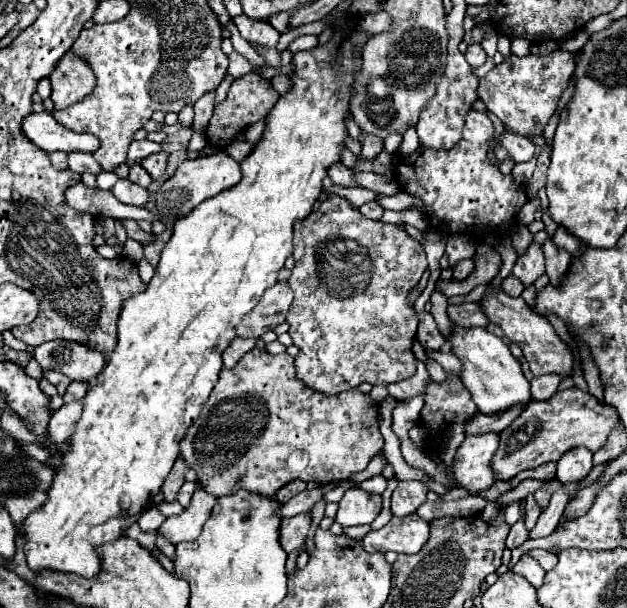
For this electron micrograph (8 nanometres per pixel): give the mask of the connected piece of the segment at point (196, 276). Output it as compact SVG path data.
M350 21L346 25L342 25L340 29L334 31L334 37L326 43L326 45L318 45L310 51L300 51L294 55L294 75L290 75L292 81L292 91L282 95L278 99L278 103L274 105L274 109L270 111L268 125L266 131L260 139L260 143L254 147L254 151L240 163L242 167L242 181L222 193L218 193L216 197L200 203L196 209L190 211L190 215L178 219L174 223L174 233L172 239L166 243L160 263L156 267L156 273L152 277L152 281L148 283L146 291L130 297L120 313L120 321L118 321L118 343L116 349L110 353L108 363L104 367L104 371L98 375L98 383L86 393L82 405L82 417L78 419L78 423L74 425L74 433L68 439L68 449L62 453L62 465L54 469L54 481L48 489L48 501L32 511L24 523L22 523L22 533L24 533L24 553L26 553L26 561L28 567L34 573L40 573L44 569L52 569L52 571L62 571L62 573L76 573L76 575L84 575L84 577L96 577L100 573L100 555L96 553L96 547L102 543L112 543L118 537L124 535L124 529L130 527L132 523L138 521L136 515L140 515L144 509L150 507L150 499L160 493L162 483L166 479L166 475L170 473L174 461L180 455L180 441L182 437L186 437L188 427L200 417L202 405L208 401L210 391L214 389L216 381L218 381L218 373L222 369L222 353L224 349L230 345L230 341L236 337L234 327L238 325L238 321L252 311L252 307L258 303L258 299L262 297L262 293L272 287L276 283L278 271L284 267L284 261L288 255L292 255L292 225L294 221L306 217L312 213L312 205L318 199L320 191L322 191L322 179L326 177L326 171L332 163L340 161L340 149L344 147L344 141L348 137L346 125L344 125L344 117L348 115L348 103L350 103L350 93L352 93L352 83L354 83L354 73L360 69L362 61L356 57L358 49L364 45L364 41L368 41L368 33L360 31L358 21Z

